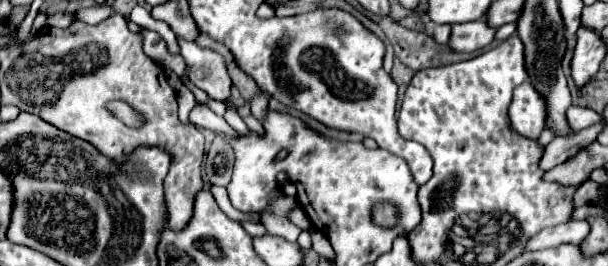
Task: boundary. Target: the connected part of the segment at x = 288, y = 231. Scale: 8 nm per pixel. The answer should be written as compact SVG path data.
M283 195L283 197L277 197L277 199L271 203L271 207L267 207L267 209L263 211L261 221L263 221L263 225L265 225L265 229L267 229L269 235L283 237L283 239L287 239L287 241L291 241L291 243L297 241L301 229L295 227L293 223L289 223L287 217L285 217L295 205L297 205L295 199L287 199L287 197Z

